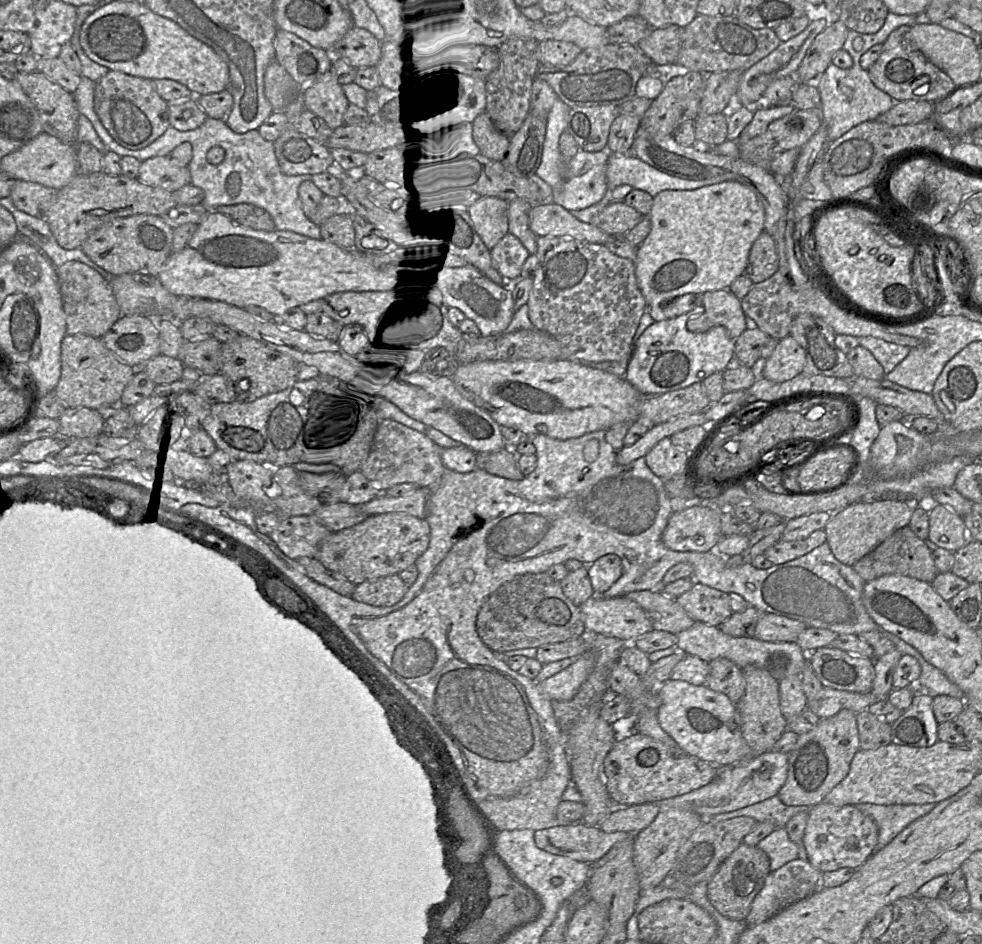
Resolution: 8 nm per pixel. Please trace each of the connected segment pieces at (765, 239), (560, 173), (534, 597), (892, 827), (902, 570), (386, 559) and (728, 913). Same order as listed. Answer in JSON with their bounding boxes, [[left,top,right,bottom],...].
[[744,231,779,283],[535,99,609,212],[476,572,586,652],[854,803,936,849],[852,526,939,583],[316,513,430,585],[707,842,771,921]]

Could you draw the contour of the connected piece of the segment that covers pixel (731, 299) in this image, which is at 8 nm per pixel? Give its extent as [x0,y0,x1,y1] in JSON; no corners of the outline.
[686,289,747,340]

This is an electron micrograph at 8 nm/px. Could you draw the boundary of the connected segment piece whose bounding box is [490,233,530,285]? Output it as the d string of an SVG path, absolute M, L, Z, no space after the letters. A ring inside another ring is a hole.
M508 233L490 250L493 266L507 281L506 285L518 279L529 255L521 242Z

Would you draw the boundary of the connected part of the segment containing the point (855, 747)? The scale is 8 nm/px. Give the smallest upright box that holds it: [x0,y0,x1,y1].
[778,709,860,807]

